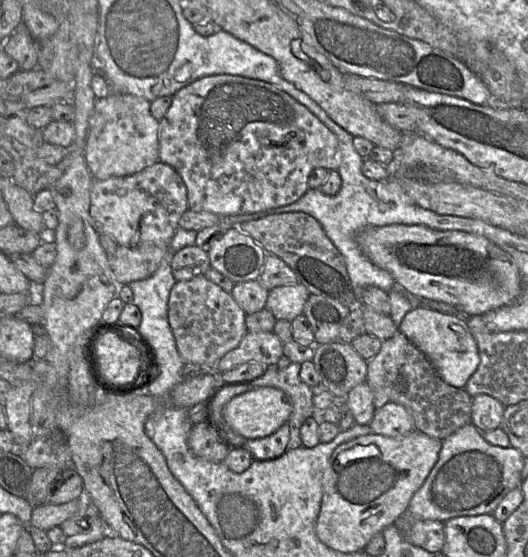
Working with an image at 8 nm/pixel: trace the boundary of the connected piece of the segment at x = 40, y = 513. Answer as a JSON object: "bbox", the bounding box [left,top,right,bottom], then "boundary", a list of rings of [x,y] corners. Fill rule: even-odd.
{"bbox":[29,499,81,531],"boundary":[[[74,499],[63,504],[42,503],[33,507],[29,525],[47,531],[59,526],[72,517],[80,508],[81,499]]]}

